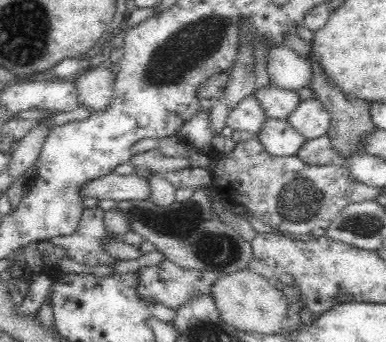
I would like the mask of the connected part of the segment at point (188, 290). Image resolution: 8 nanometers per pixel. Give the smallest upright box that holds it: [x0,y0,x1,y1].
[137,259,218,308]

